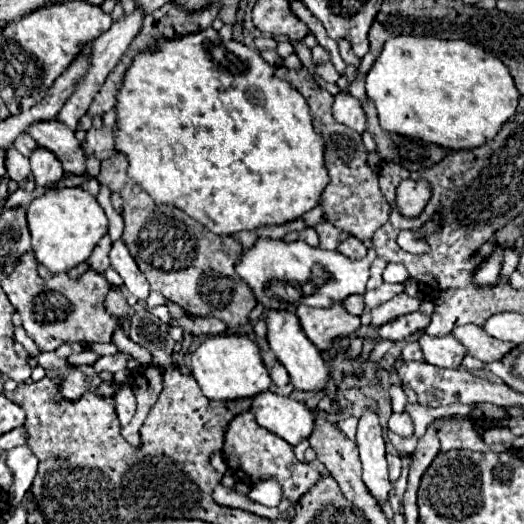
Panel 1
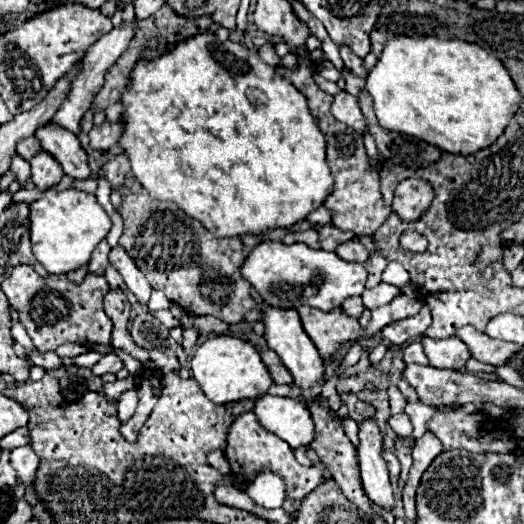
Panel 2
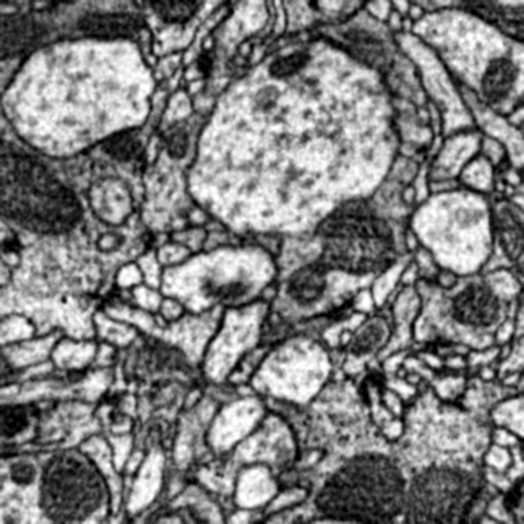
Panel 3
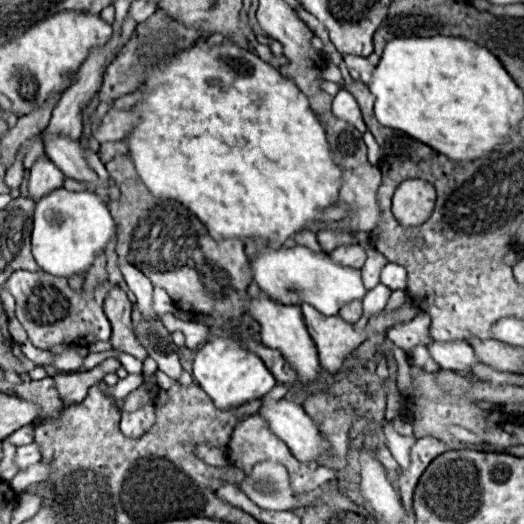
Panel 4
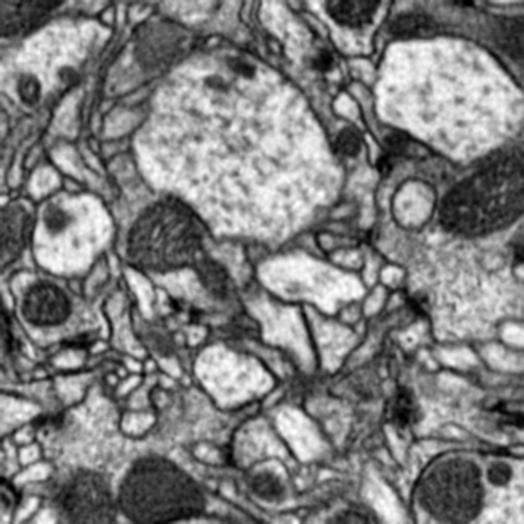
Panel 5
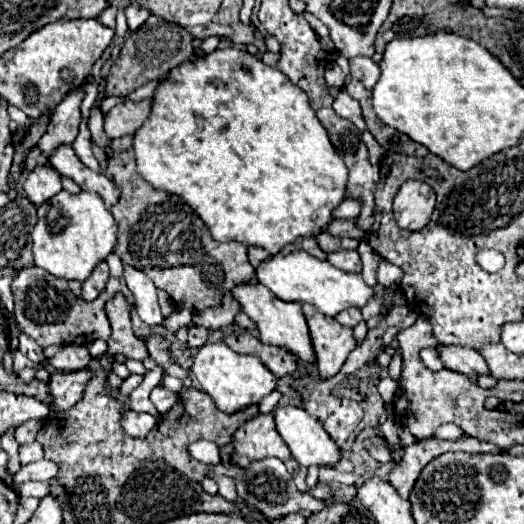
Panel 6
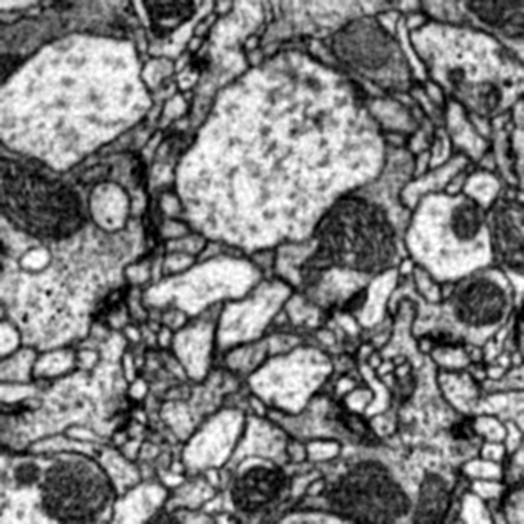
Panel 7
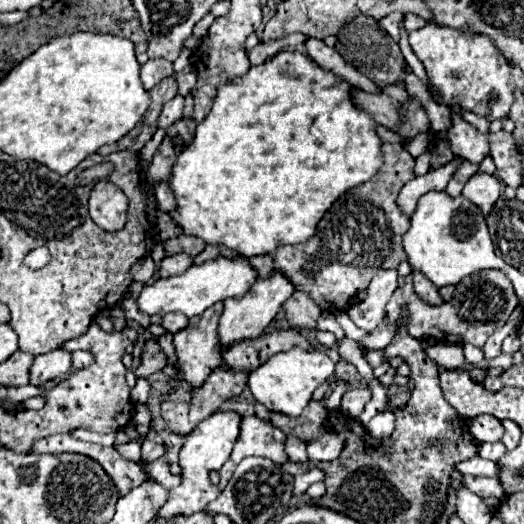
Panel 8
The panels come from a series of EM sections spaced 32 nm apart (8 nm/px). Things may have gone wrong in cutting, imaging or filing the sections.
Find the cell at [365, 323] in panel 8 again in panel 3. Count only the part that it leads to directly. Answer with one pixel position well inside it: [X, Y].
[386, 281]

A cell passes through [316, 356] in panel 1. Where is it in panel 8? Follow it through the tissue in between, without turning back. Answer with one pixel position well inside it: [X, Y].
[244, 318]

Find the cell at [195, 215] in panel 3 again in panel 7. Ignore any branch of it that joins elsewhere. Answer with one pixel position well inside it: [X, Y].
[169, 205]

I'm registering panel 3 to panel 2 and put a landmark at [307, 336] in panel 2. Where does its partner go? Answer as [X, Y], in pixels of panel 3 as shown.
[216, 336]

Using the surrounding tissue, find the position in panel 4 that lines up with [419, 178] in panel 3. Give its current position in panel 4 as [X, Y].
[104, 178]

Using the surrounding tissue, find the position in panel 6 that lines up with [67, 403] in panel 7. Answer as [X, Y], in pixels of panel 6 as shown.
[456, 403]

